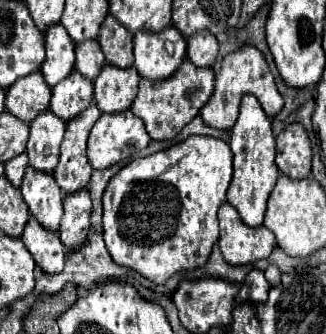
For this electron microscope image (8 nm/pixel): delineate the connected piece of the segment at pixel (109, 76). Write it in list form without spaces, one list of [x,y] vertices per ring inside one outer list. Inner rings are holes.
[[[104,65],[100,75],[96,77],[94,81],[94,101],[98,105],[98,109],[102,113],[120,113],[120,111],[126,111],[136,93],[138,93],[138,81],[140,81],[140,75],[134,67],[128,67],[128,69],[120,69],[116,65]]]

